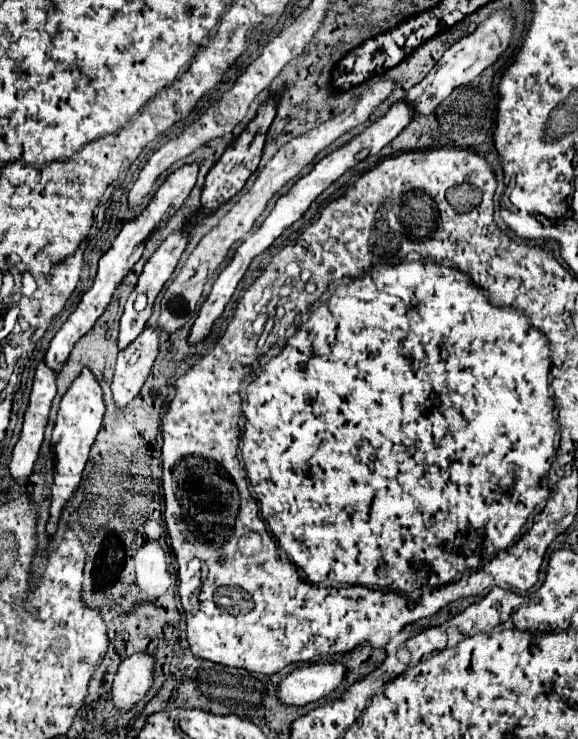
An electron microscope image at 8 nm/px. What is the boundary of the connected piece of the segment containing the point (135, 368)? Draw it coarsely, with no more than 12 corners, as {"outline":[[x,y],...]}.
{"outline":[[148,326],[118,352],[112,394],[120,408],[140,394],[158,354]]}

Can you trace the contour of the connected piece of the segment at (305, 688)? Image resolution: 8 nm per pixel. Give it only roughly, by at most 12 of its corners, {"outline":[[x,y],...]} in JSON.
{"outline":[[338,662],[288,672],[276,686],[286,706],[328,696],[346,676]]}

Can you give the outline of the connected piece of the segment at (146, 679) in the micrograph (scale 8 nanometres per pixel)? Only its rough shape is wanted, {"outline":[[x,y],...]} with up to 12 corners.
{"outline":[[154,656],[118,664],[110,694],[120,714],[152,688]]}

